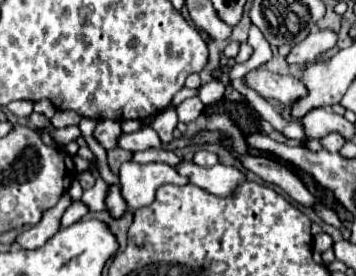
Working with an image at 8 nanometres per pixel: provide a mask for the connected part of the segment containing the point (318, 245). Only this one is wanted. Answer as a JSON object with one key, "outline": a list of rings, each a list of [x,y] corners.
{"outline":[[[324,232],[319,233],[313,237],[313,250],[323,253],[332,247],[333,243],[332,238],[328,234]]]}

